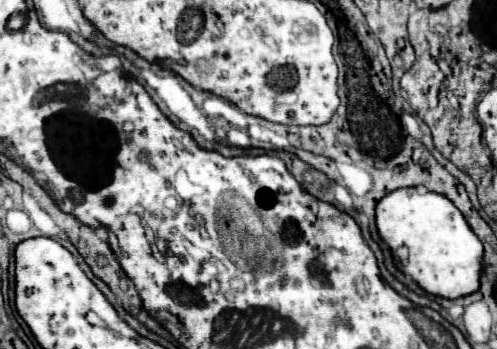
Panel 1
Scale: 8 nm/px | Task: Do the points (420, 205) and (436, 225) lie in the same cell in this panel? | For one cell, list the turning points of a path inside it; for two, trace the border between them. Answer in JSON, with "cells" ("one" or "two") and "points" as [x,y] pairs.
{"cells":"one","points":[[430,215]]}

